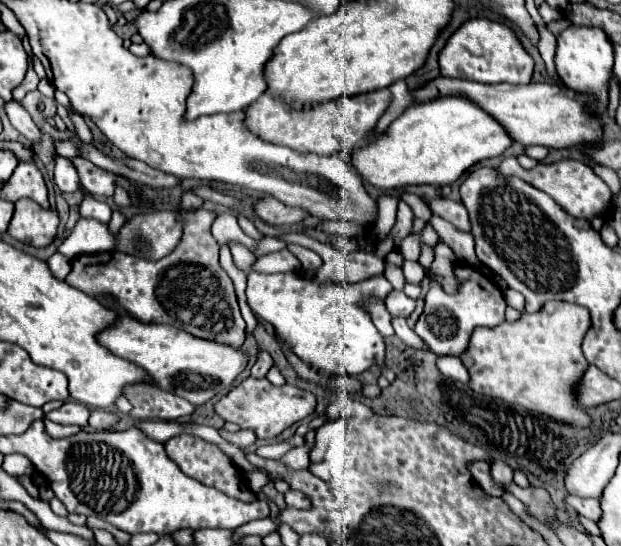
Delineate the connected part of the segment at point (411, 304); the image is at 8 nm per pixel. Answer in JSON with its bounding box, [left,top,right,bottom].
[385,290,415,318]

